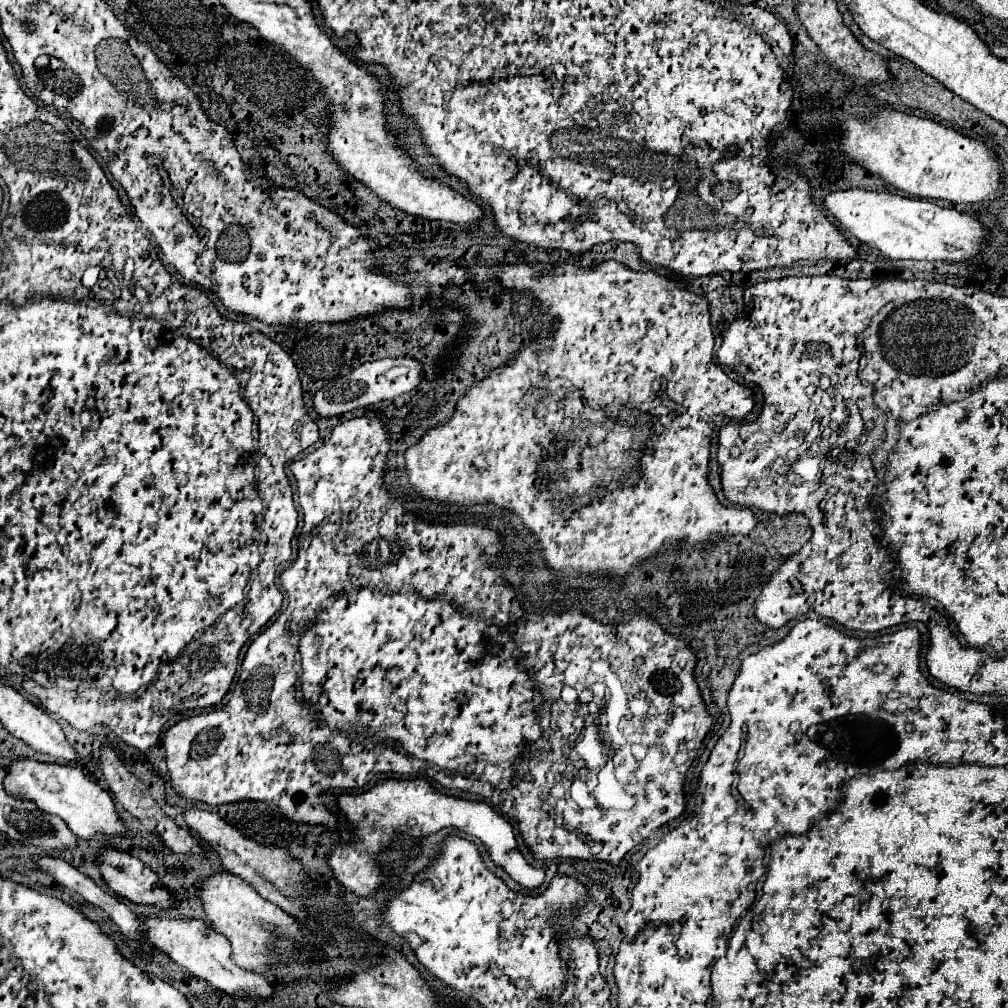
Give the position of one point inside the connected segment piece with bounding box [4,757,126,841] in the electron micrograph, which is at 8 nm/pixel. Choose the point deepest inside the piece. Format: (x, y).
(63, 790)

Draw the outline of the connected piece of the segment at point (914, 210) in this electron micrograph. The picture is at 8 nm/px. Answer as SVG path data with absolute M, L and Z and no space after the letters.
M846 189L830 191L822 201L824 209L860 243L880 249L890 259L926 259L926 261L966 261L982 251L988 231L968 213L950 207L938 207L928 199L902 197L894 193Z

